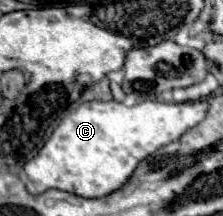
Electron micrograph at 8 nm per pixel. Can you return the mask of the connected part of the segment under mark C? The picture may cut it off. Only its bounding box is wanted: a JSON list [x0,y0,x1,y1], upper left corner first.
[23,90,207,198]

